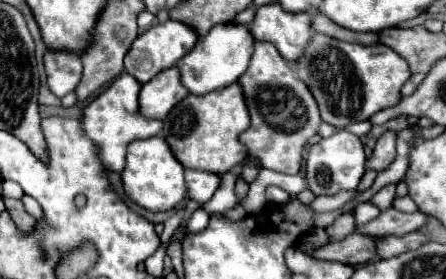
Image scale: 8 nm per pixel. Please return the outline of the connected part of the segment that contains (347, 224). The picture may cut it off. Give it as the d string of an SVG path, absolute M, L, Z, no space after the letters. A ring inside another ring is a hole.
M353 214L339 216L331 226L327 226L327 228L325 228L325 232L329 234L331 242L345 240L349 234L353 234L353 232L355 232L355 220L353 220Z

